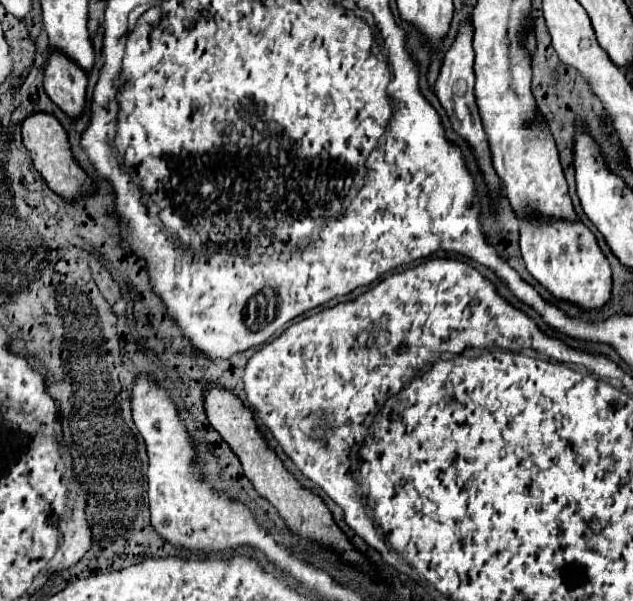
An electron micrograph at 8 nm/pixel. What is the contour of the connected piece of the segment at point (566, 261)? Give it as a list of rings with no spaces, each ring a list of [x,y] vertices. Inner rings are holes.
[[[520,218],[520,248],[526,270],[540,282],[556,300],[576,304],[580,310],[598,310],[610,302],[612,270],[602,254],[594,234],[578,222],[538,222]]]

